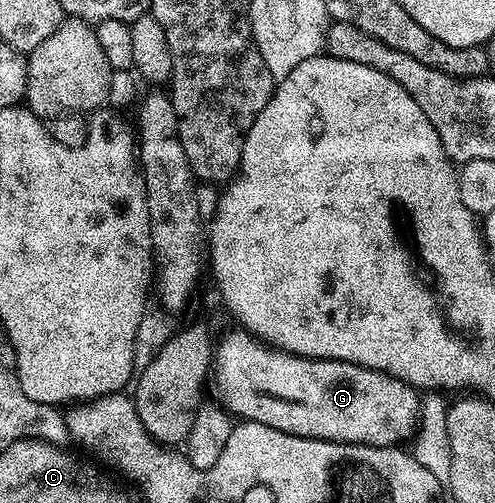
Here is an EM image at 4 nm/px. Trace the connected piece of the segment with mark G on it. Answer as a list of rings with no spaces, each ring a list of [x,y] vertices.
[[[239,330],[240,332],[228,332],[214,348],[214,380],[220,390],[219,403],[225,409],[230,410],[233,417],[241,421],[253,420],[262,422],[274,430],[282,430],[286,434],[294,434],[302,438],[314,438],[315,440],[333,440],[343,444],[365,444],[366,446],[378,446],[379,448],[394,448],[397,446],[407,445],[407,440],[411,441],[418,432],[418,417],[420,414],[421,397],[417,389],[412,388],[406,382],[394,378],[385,372],[370,370],[366,366],[358,366],[354,362],[342,362],[341,360],[307,360],[304,356],[295,356],[289,352],[284,352],[280,348],[273,348],[272,345],[257,340],[251,332]]]

